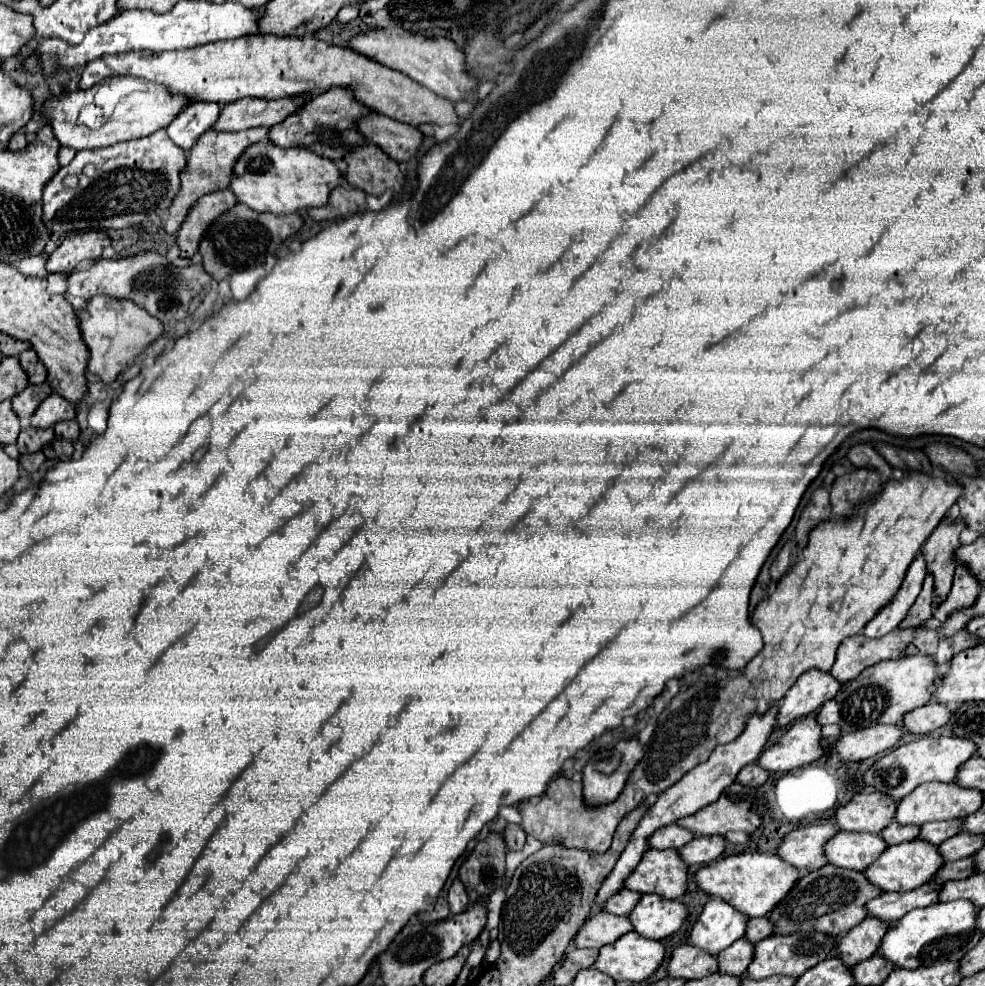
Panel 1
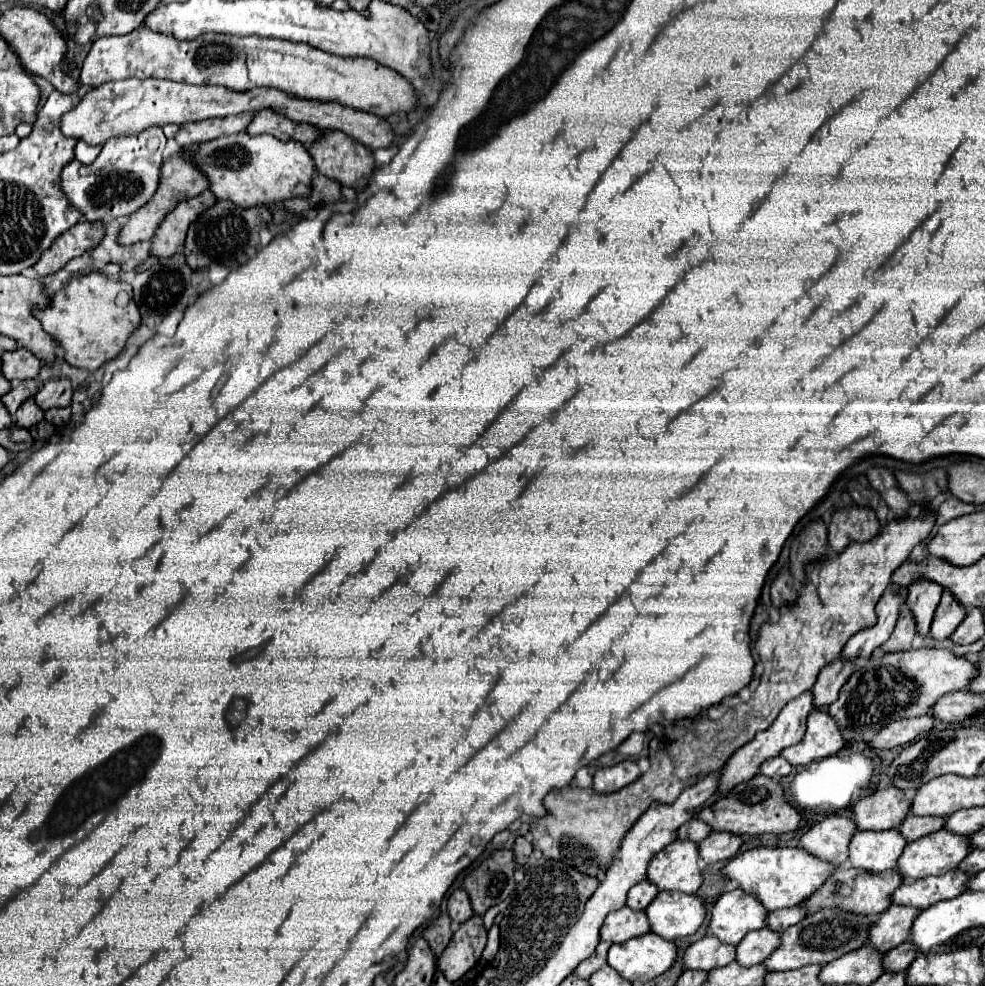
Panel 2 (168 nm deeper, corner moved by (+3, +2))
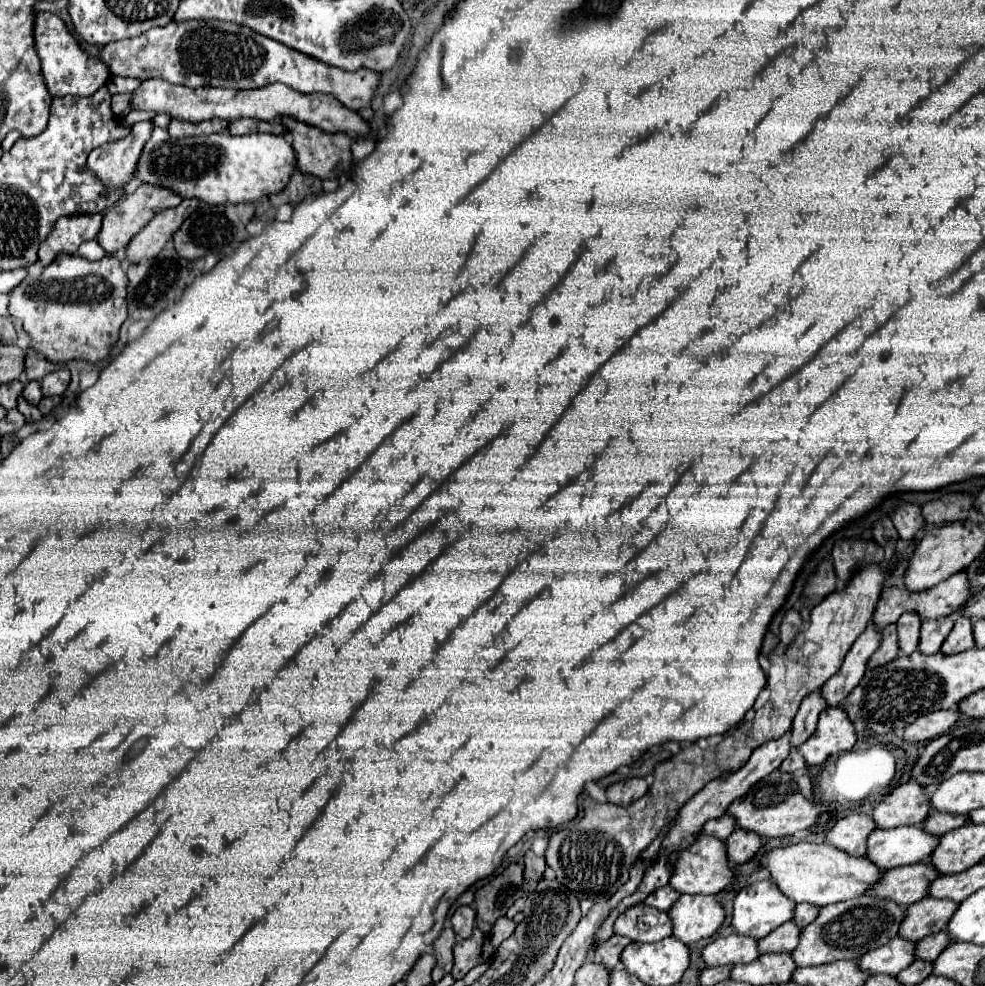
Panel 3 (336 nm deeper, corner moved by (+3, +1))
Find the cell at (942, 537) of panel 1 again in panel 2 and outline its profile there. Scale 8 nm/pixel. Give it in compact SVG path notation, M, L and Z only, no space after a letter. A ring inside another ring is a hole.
M919 578L909 586L907 606L913 606L919 636L929 634L933 612L935 612L937 604L939 604L941 594L943 594L943 588L937 582L929 582L927 578Z

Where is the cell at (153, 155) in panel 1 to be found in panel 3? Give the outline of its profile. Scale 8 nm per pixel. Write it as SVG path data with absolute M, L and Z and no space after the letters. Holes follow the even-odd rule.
M151 121L135 123L129 137L111 143L101 145L91 151L87 167L107 185L107 187L127 187L135 181L133 167L137 165L137 159L141 155L141 147L149 139L153 129Z

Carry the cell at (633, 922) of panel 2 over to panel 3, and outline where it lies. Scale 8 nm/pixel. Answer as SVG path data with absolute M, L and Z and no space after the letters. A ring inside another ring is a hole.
M645 903L623 911L615 921L615 933L641 943L655 943L673 935L673 921L667 913Z

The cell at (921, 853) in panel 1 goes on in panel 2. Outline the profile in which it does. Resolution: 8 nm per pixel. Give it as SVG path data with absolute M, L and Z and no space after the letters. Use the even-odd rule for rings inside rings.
M937 830L929 836L909 842L897 860L897 872L903 880L919 880L925 876L941 876L955 870L969 852L967 836Z

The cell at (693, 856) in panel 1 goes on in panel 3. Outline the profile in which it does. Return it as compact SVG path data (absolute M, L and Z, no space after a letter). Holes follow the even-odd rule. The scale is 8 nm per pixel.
M737 827L733 831L733 835L729 835L729 839L725 843L727 843L729 861L733 865L743 865L743 863L751 861L759 853L759 849L763 847L765 841L757 833Z

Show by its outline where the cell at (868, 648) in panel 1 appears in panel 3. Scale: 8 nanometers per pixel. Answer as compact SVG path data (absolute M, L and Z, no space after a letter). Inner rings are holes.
M815 691L813 695L807 695L803 701L801 701L801 707L793 719L793 727L791 727L791 747L797 749L801 743L805 743L815 727L817 727L817 717L819 717L819 711L825 707L825 701L821 699L821 693Z

